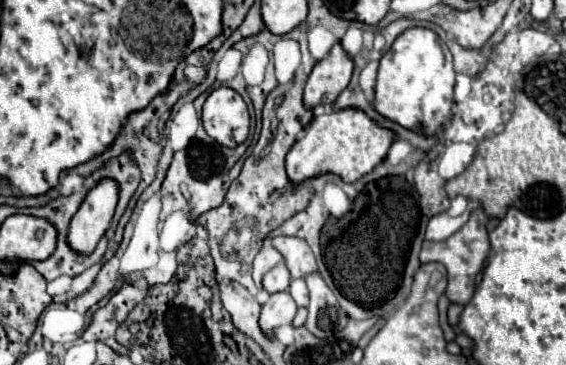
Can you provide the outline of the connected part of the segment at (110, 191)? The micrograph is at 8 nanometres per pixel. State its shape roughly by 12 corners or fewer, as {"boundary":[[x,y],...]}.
{"boundary":[[99,180],[69,226],[69,244],[87,256],[107,232],[117,180]]}

